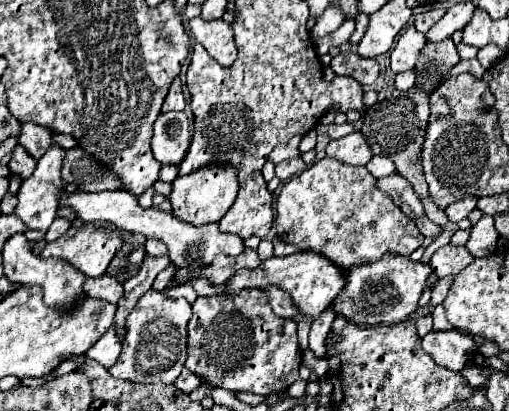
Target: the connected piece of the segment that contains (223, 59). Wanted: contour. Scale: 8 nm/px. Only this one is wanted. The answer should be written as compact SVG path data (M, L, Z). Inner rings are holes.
M202 18L190 20L190 32L200 42L208 54L220 64L220 66L232 66L236 60L236 46L232 38L232 28L224 20L212 20L206 22Z

